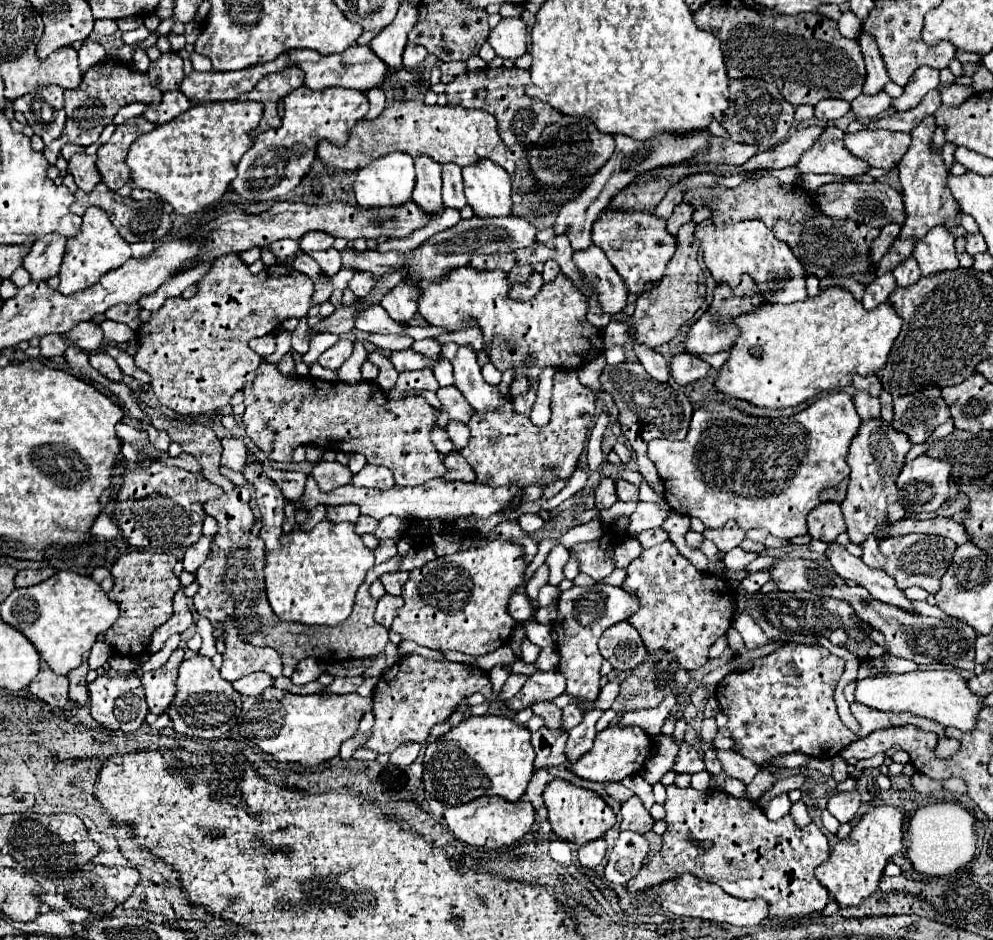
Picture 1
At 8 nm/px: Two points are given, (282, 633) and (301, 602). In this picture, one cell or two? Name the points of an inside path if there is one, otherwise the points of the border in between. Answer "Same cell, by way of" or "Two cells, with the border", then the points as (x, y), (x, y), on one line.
Two cells, with the border (266, 561), (264, 589), (272, 611), (279, 617), (279, 620), (286, 623), (299, 623), (304, 624), (306, 627), (338, 626), (351, 615), (356, 596)

